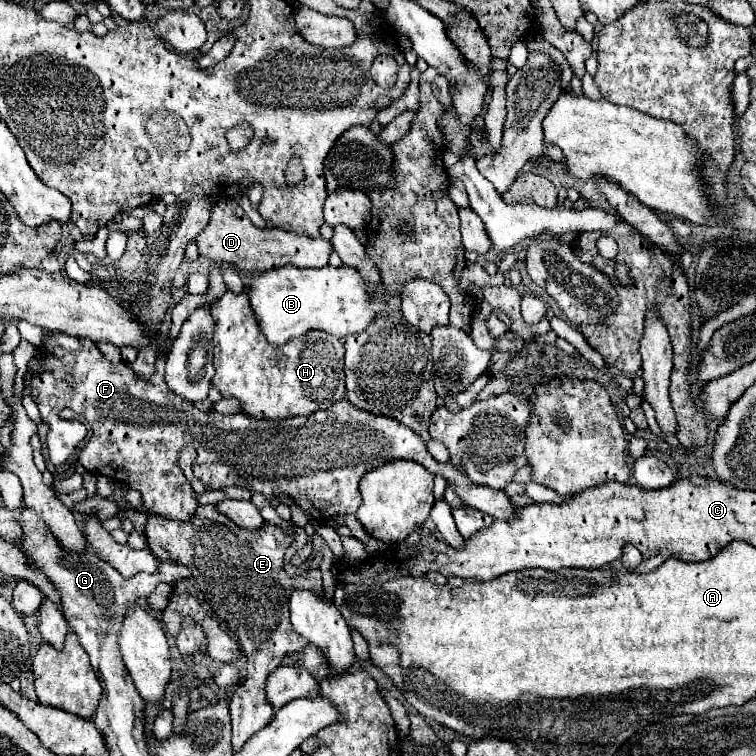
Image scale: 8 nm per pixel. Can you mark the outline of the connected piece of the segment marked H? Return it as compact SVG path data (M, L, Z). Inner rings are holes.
M225 292L211 308L211 316L215 320L215 376L211 386L221 392L223 398L237 398L241 402L241 412L255 420L285 420L289 416L307 416L315 410L325 410L339 402L345 396L345 372L343 372L343 344L337 336L327 332L307 332L307 336L295 338L287 342L283 348L271 348L251 314L251 306L247 294Z

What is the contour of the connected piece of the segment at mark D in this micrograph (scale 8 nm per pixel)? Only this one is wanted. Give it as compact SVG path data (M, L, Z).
M219 200L211 212L209 224L197 234L195 244L199 254L211 262L233 264L241 270L249 272L265 272L271 268L279 268L285 264L293 264L297 268L325 266L329 260L331 244L323 238L311 240L307 236L299 236L293 232L283 232L279 228L257 228L251 224L243 208L237 200Z

